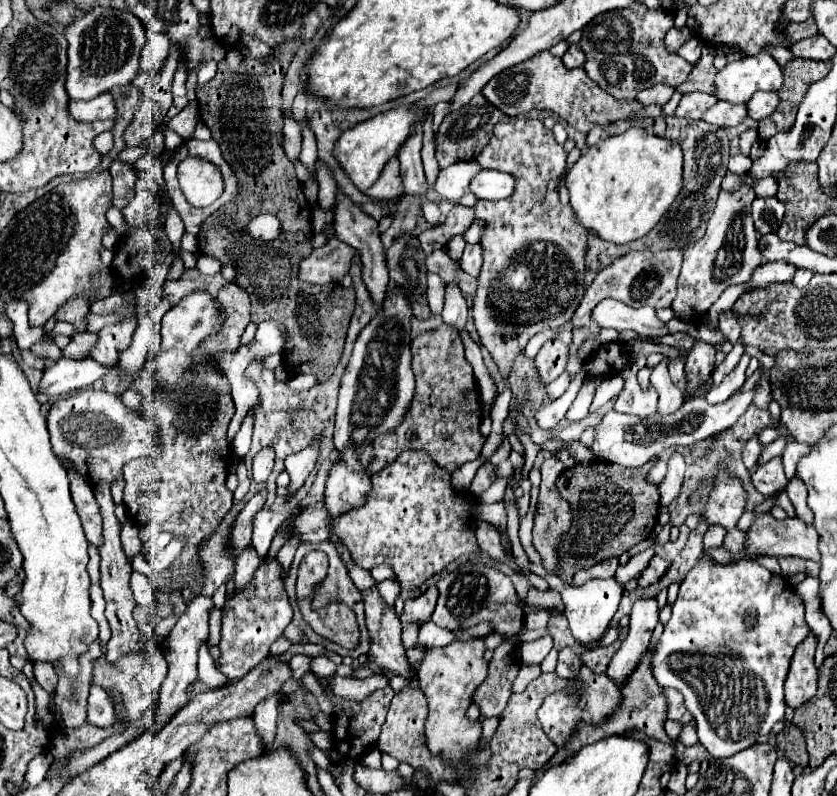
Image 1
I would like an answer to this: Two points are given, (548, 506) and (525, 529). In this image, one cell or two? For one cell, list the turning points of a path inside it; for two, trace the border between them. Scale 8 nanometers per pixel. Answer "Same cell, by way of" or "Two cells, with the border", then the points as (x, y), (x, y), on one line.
Two cells, with the border (534, 503), (536, 506), (536, 514), (534, 516), (533, 526), (533, 545), (537, 550), (537, 553), (541, 555), (541, 559), (543, 559), (542, 565)

